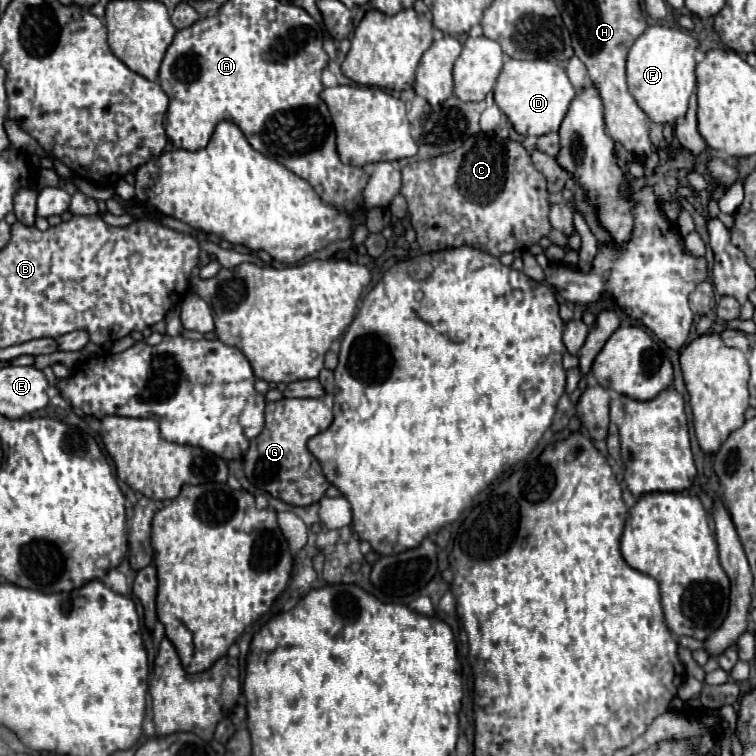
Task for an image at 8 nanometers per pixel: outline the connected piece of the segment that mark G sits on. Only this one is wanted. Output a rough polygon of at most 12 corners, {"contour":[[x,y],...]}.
{"contour":[[334,374],[322,398],[266,404],[244,456],[246,478],[290,506],[330,482],[306,442],[333,421]]}

